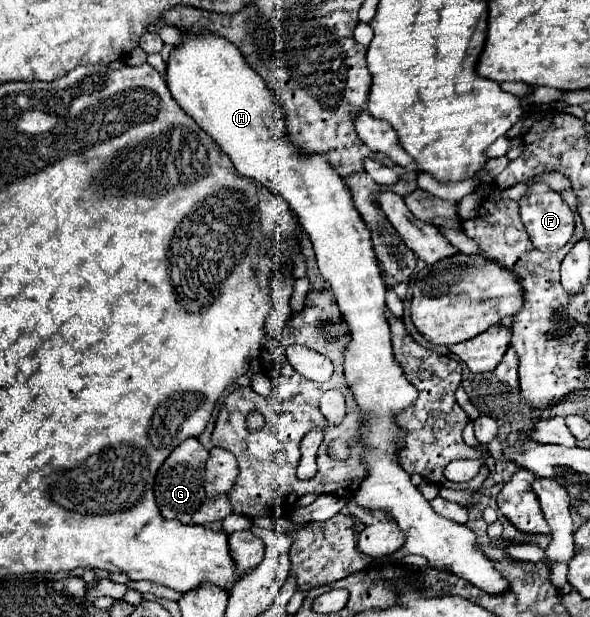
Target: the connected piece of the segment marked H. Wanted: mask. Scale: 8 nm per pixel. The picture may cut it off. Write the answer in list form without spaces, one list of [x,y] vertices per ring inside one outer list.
[[[180,31],[180,35],[182,41],[172,49],[166,67],[166,83],[172,97],[222,147],[240,175],[260,181],[272,193],[280,195],[298,215],[316,251],[324,285],[332,291],[350,329],[342,367],[346,385],[360,409],[358,435],[364,447],[362,461],[366,465],[366,477],[354,493],[356,505],[370,511],[384,511],[398,523],[406,535],[406,543],[394,553],[394,559],[402,561],[408,555],[424,555],[432,567],[448,569],[486,593],[502,593],[508,585],[492,561],[474,549],[474,531],[434,513],[398,461],[404,433],[396,417],[416,401],[418,389],[408,383],[402,365],[396,363],[392,353],[390,325],[386,321],[386,285],[380,277],[370,231],[360,213],[356,213],[348,187],[328,161],[314,155],[304,157],[304,153],[284,137],[280,101],[276,101],[264,81],[260,81],[258,73],[248,67],[236,45],[222,37],[212,37],[212,33]]]

